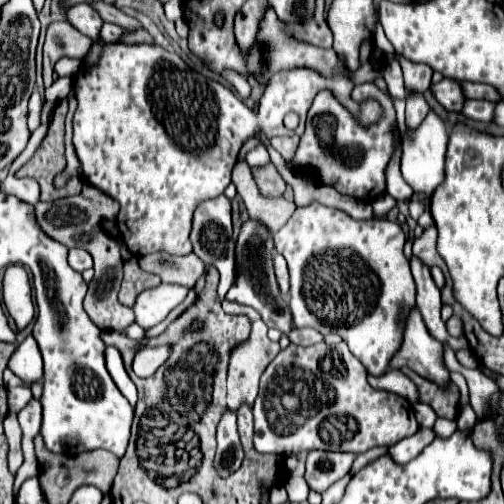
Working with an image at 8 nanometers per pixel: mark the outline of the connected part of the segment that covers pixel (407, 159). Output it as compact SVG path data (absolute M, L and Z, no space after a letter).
M392 97L394 108L396 111L397 123L402 135L402 175L406 179L406 183L418 193L428 193L432 195L436 191L436 187L442 183L444 179L444 157L446 157L446 145L448 145L448 133L446 127L442 123L442 119L436 113L428 113L424 123L408 133L405 125L405 99L396 99Z

